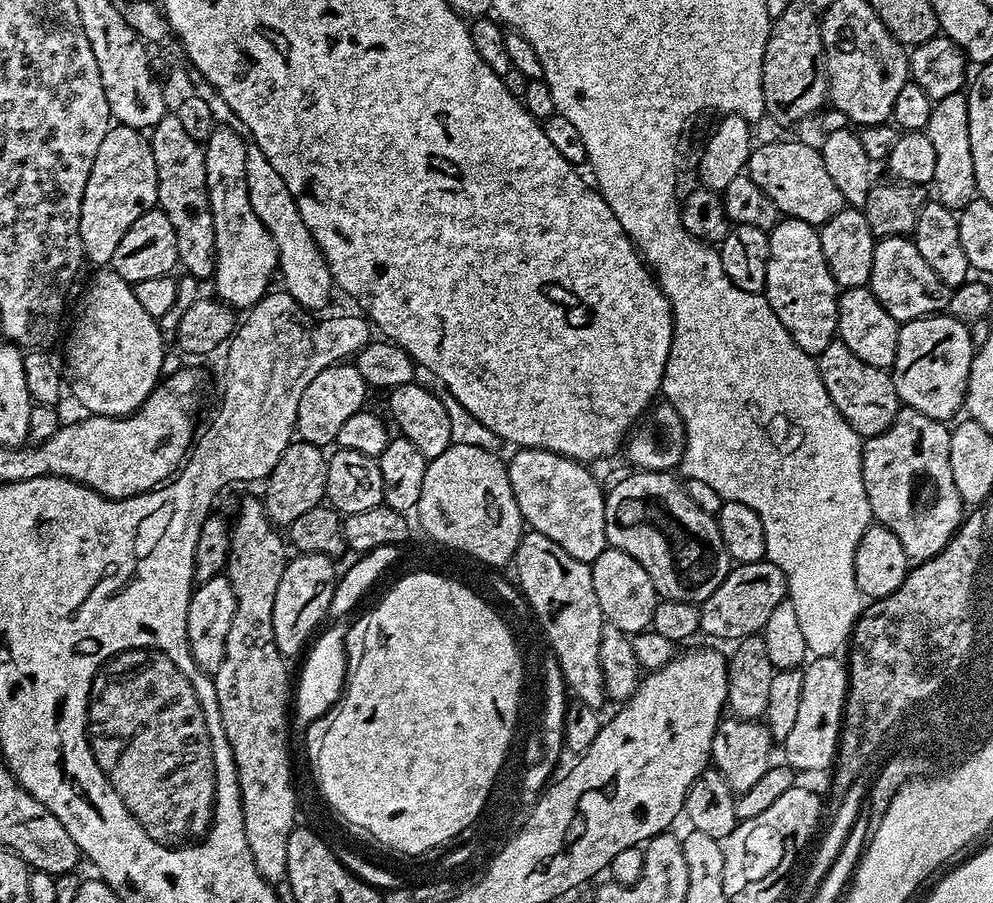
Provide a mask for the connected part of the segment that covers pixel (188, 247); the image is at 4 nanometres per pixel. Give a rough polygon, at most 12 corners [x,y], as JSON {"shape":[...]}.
{"shape":[[174,114],[150,132],[178,264],[216,271],[201,141]]}

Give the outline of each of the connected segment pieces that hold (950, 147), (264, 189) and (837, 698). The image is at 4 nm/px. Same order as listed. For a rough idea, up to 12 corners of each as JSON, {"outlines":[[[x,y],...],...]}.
{"outlines":[[[967,95],[935,101],[937,201],[959,212],[977,195]],[[249,143],[250,206],[274,238],[278,276],[305,310],[332,272],[282,174]],[[836,654],[809,659],[785,761],[833,767],[849,677]]]}

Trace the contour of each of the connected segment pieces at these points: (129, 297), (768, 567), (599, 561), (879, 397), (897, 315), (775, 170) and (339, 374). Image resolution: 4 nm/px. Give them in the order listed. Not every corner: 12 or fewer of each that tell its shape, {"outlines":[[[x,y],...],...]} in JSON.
{"outlines":[[[100,270],[68,336],[70,392],[129,416],[162,379],[165,337]],[[767,558],[736,564],[698,605],[700,632],[729,642],[763,633],[786,599]],[[611,546],[590,567],[605,621],[649,631],[650,574]],[[838,338],[816,360],[830,402],[862,438],[902,407],[891,375]],[[915,239],[874,246],[872,293],[897,322],[948,311],[952,289]],[[800,140],[752,149],[746,175],[785,217],[825,224],[846,206]],[[355,363],[331,364],[298,402],[295,435],[322,449],[370,395]]]}

